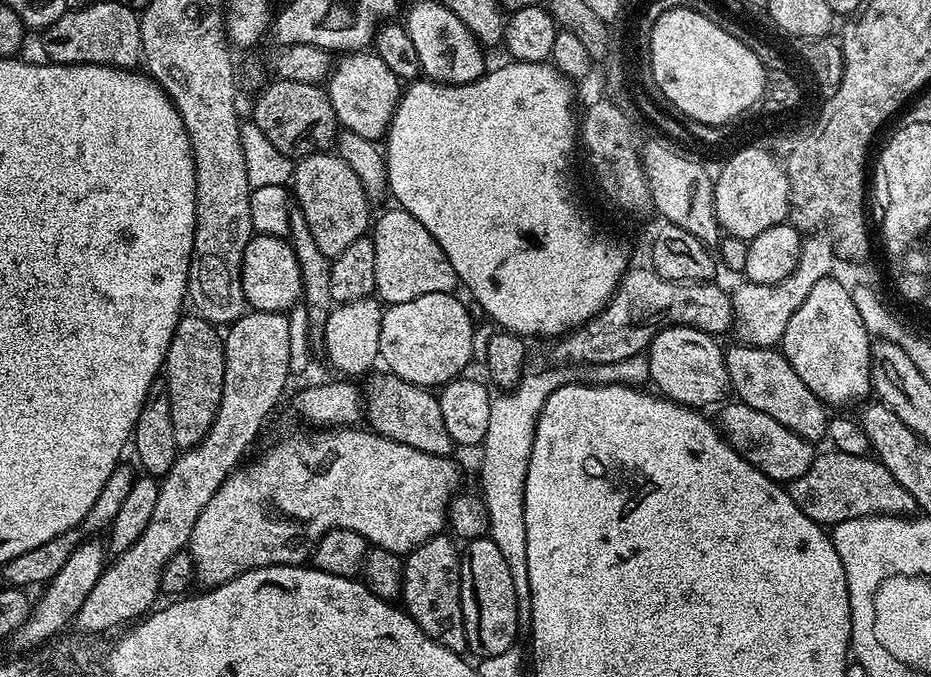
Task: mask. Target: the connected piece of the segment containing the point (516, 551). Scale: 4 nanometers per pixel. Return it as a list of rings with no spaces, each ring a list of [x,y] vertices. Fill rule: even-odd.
[[[643,355],[631,356],[613,364],[589,364],[587,366],[552,366],[545,372],[532,372],[520,377],[516,387],[493,395],[490,402],[490,426],[482,451],[484,465],[480,468],[479,495],[484,501],[484,514],[488,521],[488,539],[498,546],[506,566],[510,566],[510,578],[514,578],[514,594],[521,622],[532,619],[532,595],[526,570],[526,518],[524,517],[524,491],[526,490],[526,470],[530,462],[530,450],[536,433],[536,423],[546,398],[563,384],[576,381],[590,384],[631,384],[644,386],[649,383],[648,362]],[[500,395],[500,396],[499,396]]]

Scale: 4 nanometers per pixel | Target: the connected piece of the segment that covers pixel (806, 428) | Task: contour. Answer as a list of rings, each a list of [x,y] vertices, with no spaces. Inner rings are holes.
[[[743,342],[733,345],[733,348],[724,348],[724,361],[734,396],[736,392],[735,399],[746,406],[754,406],[754,410],[762,410],[762,414],[770,414],[770,418],[782,422],[782,426],[794,430],[803,440],[823,441],[828,435],[829,409],[808,389],[806,382],[794,374],[794,366],[790,366],[783,351],[775,347],[754,348]]]

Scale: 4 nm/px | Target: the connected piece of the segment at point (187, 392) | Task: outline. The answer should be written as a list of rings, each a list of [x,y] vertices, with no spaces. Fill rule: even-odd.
[[[195,314],[181,315],[164,359],[162,376],[170,398],[170,422],[174,422],[177,449],[193,448],[210,430],[222,402],[224,342],[217,325]]]

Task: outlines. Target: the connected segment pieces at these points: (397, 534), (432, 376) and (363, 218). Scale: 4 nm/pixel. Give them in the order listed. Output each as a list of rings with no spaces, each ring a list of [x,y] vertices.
[[[360,426],[329,428],[327,430],[312,430],[309,432],[312,432],[309,436],[288,436],[285,440],[280,440],[277,444],[270,445],[257,460],[249,459],[243,466],[231,472],[226,478],[226,482],[222,482],[222,486],[218,486],[214,498],[210,498],[210,502],[206,502],[202,514],[198,514],[198,522],[194,522],[194,530],[190,534],[187,546],[187,551],[191,552],[192,561],[196,567],[196,580],[199,583],[204,583],[201,585],[215,586],[224,584],[228,580],[242,575],[244,572],[249,572],[255,568],[265,568],[271,564],[303,565],[311,557],[312,549],[315,548],[317,542],[327,532],[335,528],[354,530],[359,536],[364,537],[369,545],[382,550],[390,550],[397,554],[413,552],[422,542],[439,536],[445,531],[448,502],[461,487],[460,468],[455,464],[455,459],[452,456],[422,454],[422,450],[414,450],[414,446],[402,446],[402,442],[394,442],[390,438],[380,436],[377,432],[365,430]]]
[[[452,292],[422,294],[422,298],[410,298],[410,302],[387,305],[382,318],[380,360],[391,375],[419,388],[432,390],[449,384],[472,360],[472,316],[467,306]]]
[[[317,150],[299,157],[292,169],[290,188],[322,254],[334,258],[369,231],[370,201],[366,190],[362,190],[358,174],[354,174],[354,170],[350,170],[350,166],[346,166],[346,162],[342,162],[342,158],[331,151]]]

